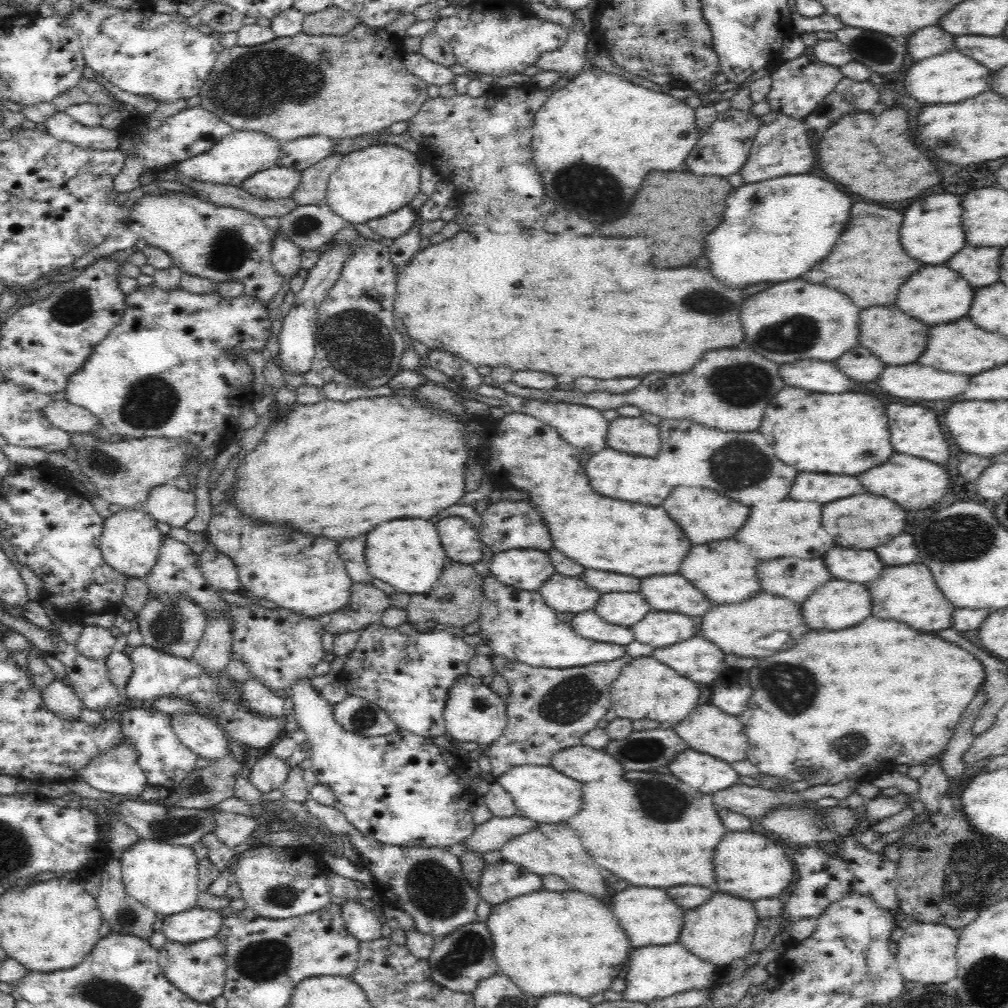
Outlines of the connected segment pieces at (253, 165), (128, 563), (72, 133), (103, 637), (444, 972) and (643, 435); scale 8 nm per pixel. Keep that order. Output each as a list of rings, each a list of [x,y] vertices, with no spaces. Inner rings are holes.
[[[241,130],[232,131],[227,135],[224,140],[212,146],[212,149],[208,152],[190,156],[182,162],[176,162],[172,168],[180,175],[200,182],[228,184],[238,187],[252,174],[272,168],[277,164],[281,150],[280,143],[268,134]]]
[[[143,507],[132,509],[120,508],[106,519],[101,534],[100,551],[104,561],[114,570],[127,577],[145,578],[146,574],[159,558],[164,535],[160,526]]]
[[[63,111],[53,114],[43,129],[59,141],[70,142],[83,150],[119,149],[119,136],[114,130],[102,126],[90,128],[76,122],[71,116]]]
[[[84,626],[76,642],[78,653],[86,658],[105,663],[114,648],[116,637],[110,631],[98,626]]]
[[[470,922],[439,938],[428,963],[432,980],[455,992],[472,993],[481,981],[499,973],[492,962],[492,937],[484,922]]]
[[[616,417],[606,426],[606,447],[654,458],[660,450],[659,427],[640,417]]]

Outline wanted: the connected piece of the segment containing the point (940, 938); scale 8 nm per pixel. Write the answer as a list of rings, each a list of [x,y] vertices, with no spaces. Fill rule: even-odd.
[[[915,922],[904,929],[895,955],[903,981],[912,984],[944,984],[957,976],[959,968],[956,957],[958,931],[945,924],[934,922]]]

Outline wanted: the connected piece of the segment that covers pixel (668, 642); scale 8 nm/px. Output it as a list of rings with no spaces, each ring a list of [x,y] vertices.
[[[650,612],[630,630],[634,638],[642,644],[650,644],[654,648],[666,648],[682,640],[694,636],[695,623],[692,617],[684,614],[660,614]]]

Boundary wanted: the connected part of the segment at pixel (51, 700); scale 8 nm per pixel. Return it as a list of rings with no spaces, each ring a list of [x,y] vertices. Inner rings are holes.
[[[54,679],[42,692],[46,709],[56,713],[64,721],[75,721],[83,709],[81,700],[65,681]]]

